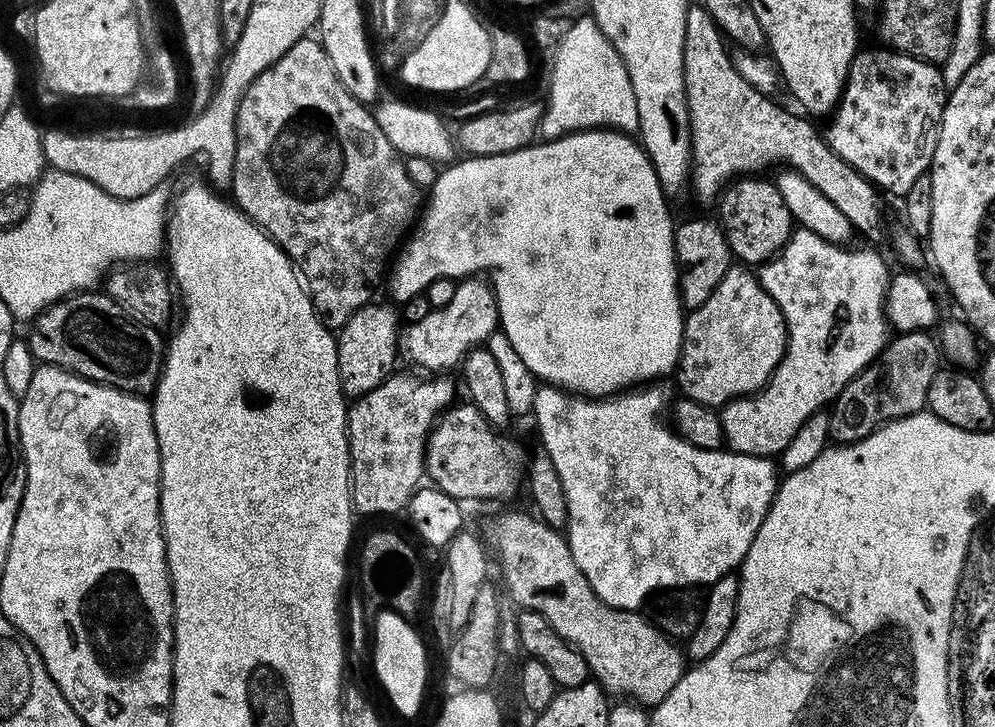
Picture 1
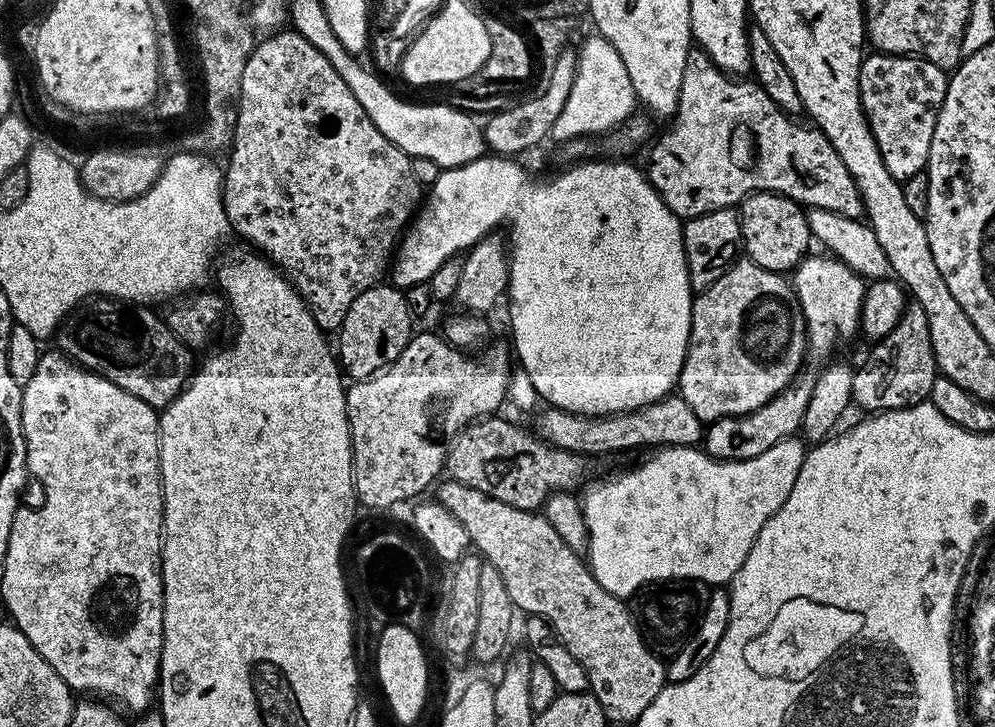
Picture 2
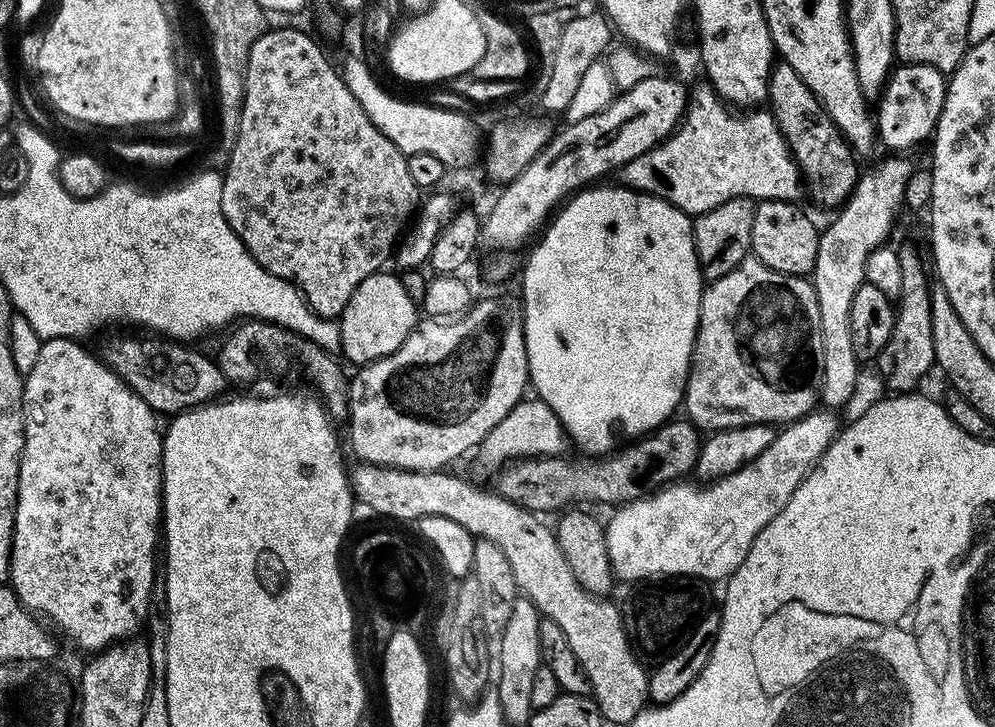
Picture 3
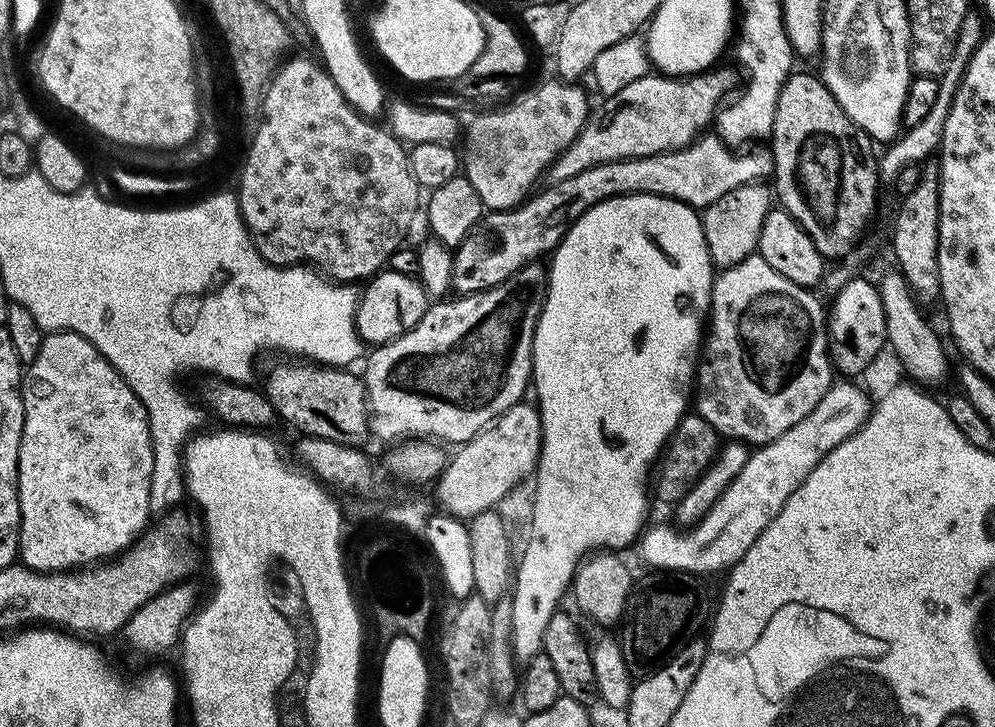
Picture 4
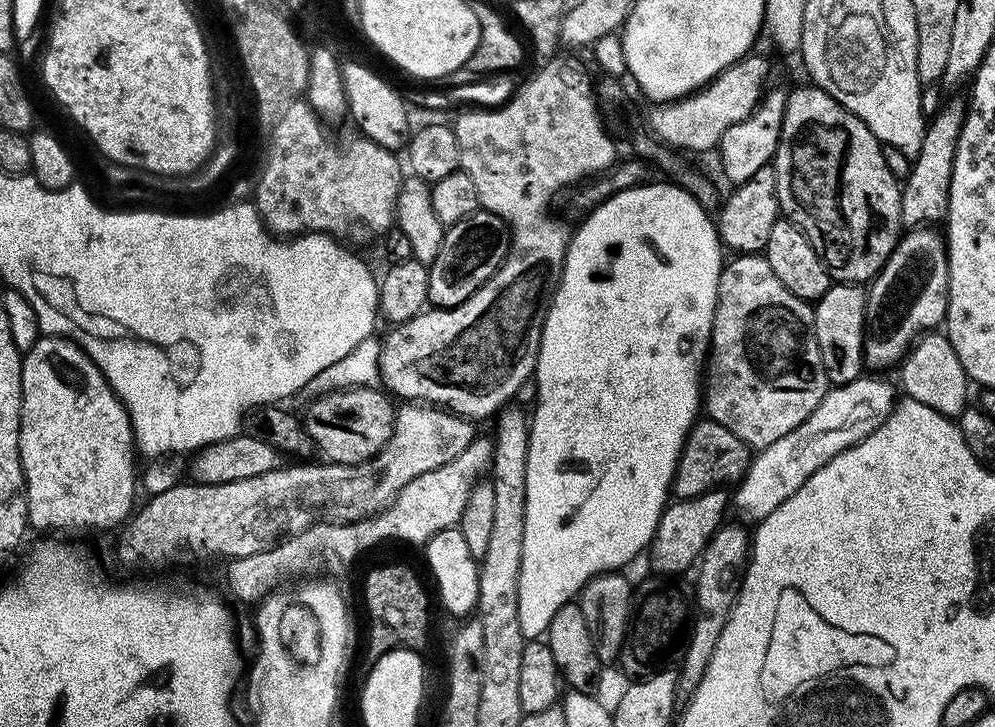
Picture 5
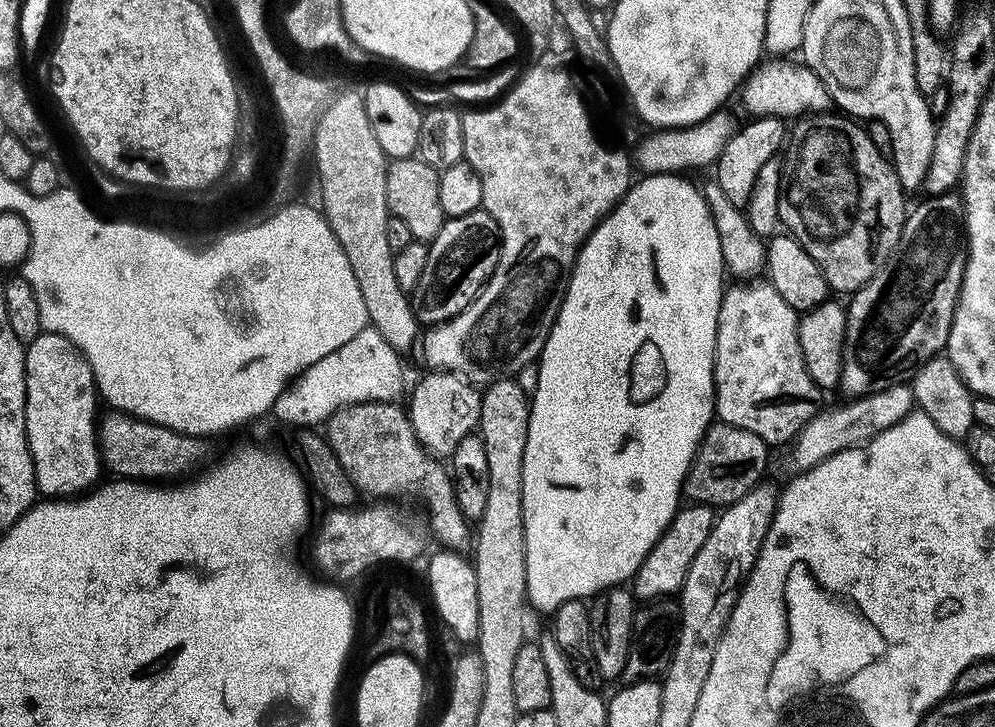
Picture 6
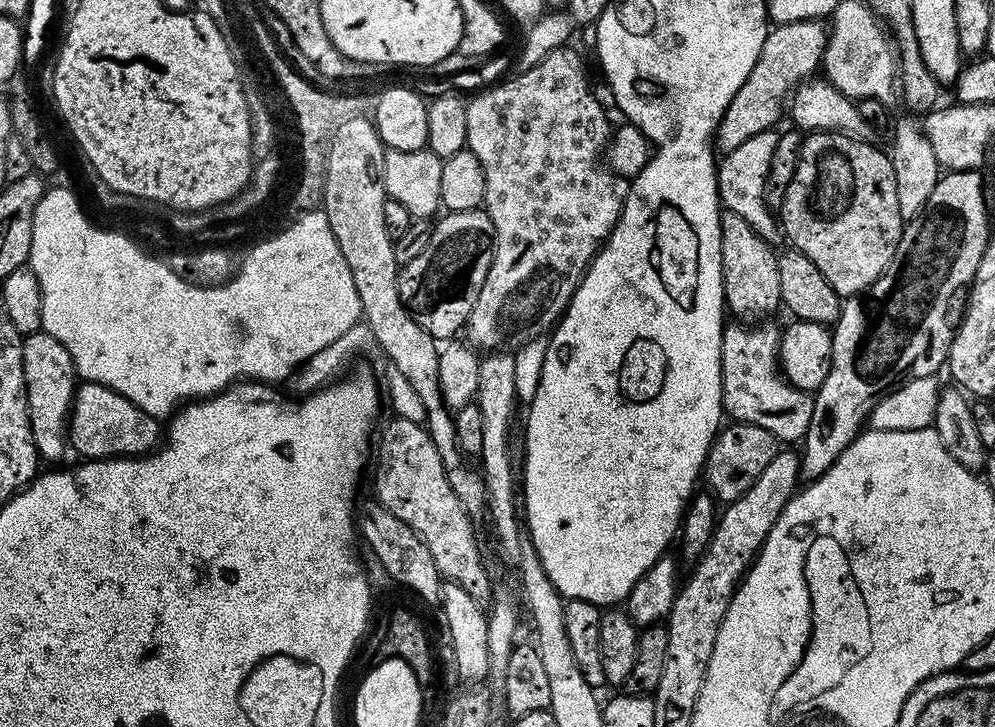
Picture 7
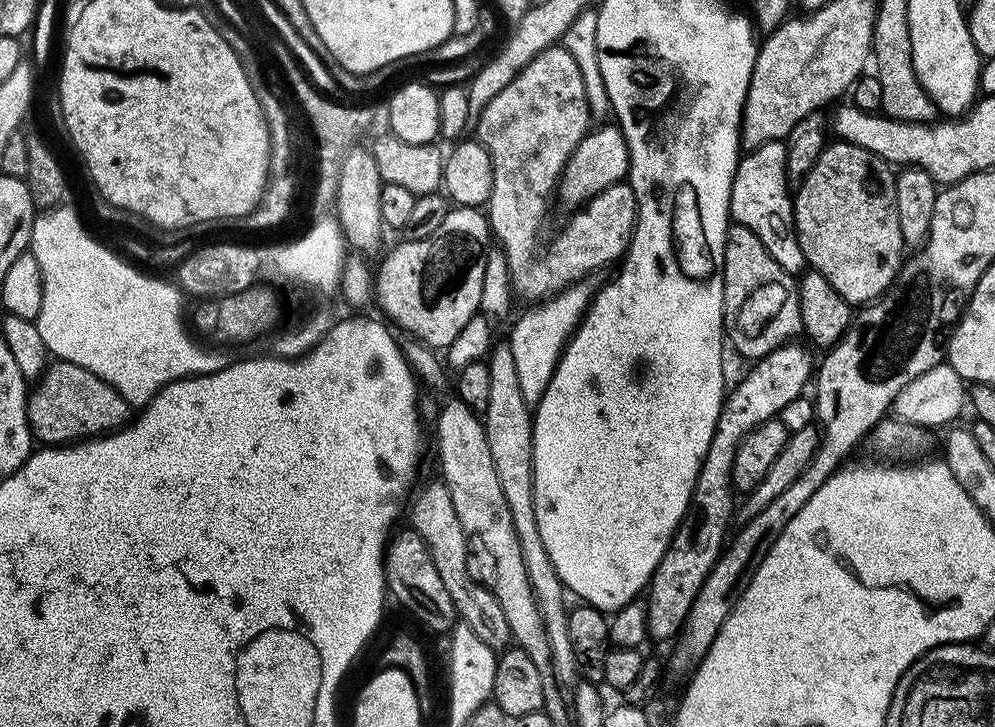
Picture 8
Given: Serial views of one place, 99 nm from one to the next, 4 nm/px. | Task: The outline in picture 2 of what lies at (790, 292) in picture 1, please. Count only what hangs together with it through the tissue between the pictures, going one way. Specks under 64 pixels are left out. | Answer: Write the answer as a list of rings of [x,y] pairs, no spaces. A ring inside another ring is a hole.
[[[823,255],[805,256],[790,276],[790,283],[792,289],[796,291],[804,315],[804,325],[808,331],[810,343],[807,359],[811,363],[813,360],[816,366],[827,365],[833,359],[832,351],[835,350],[840,336],[852,336],[860,332],[860,311],[866,287],[865,277],[857,276],[854,270],[847,268],[835,256]],[[801,371],[791,386],[784,388],[770,402],[766,402],[766,406],[745,416],[727,416],[711,421],[704,430],[703,451],[715,460],[749,460],[758,458],[758,454],[766,454],[770,446],[795,437],[800,431],[802,414],[806,414],[806,402],[810,402],[817,378],[815,371],[808,371]]]

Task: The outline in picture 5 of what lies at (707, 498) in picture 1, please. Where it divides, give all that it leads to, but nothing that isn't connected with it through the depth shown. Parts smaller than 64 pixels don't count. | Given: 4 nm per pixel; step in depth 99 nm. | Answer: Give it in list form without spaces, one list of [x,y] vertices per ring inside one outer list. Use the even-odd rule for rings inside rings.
[[[872,374],[861,375],[860,379],[849,384],[829,387],[826,398],[818,402],[818,410],[814,410],[802,426],[794,426],[794,430],[778,438],[778,442],[770,442],[770,446],[759,449],[753,455],[744,479],[735,489],[734,508],[749,516],[752,522],[766,519],[771,512],[778,510],[778,506],[782,506],[782,502],[786,502],[786,498],[790,498],[790,494],[794,494],[794,490],[798,490],[798,486],[802,486],[802,482],[806,482],[806,478],[826,466],[826,462],[878,430],[896,407],[898,392],[886,381],[875,380],[868,375]]]

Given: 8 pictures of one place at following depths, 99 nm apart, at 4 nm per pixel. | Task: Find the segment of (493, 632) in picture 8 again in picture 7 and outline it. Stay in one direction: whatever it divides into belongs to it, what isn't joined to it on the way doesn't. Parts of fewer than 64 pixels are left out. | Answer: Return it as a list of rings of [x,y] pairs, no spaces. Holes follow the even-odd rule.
[[[392,418],[385,426],[380,436],[380,457],[376,460],[374,496],[426,542],[426,550],[434,554],[434,562],[447,583],[462,585],[470,599],[484,602],[492,592],[492,580],[480,561],[473,517],[458,502],[458,494],[454,494],[450,478],[446,478],[442,454],[438,454],[438,446],[434,446],[424,424]]]

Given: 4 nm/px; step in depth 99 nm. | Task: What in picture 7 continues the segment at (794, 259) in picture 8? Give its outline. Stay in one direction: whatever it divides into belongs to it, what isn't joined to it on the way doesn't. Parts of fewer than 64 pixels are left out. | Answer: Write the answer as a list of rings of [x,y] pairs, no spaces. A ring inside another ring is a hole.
[[[769,130],[762,134],[754,134],[754,138],[746,138],[742,146],[723,153],[718,164],[716,185],[720,191],[721,205],[727,211],[739,214],[770,245],[779,245],[782,240],[782,229],[777,213],[768,207],[768,175],[770,174],[770,158],[774,158],[774,150],[778,147],[780,132]]]

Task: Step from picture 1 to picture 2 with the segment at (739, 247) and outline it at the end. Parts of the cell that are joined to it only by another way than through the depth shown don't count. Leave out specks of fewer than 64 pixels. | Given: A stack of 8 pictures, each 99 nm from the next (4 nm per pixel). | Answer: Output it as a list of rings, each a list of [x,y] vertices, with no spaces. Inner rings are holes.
[[[752,192],[738,205],[742,226],[742,252],[762,270],[788,274],[809,255],[814,237],[808,225],[808,213],[802,205],[780,192]]]

